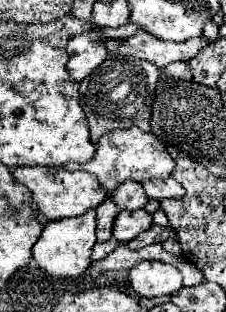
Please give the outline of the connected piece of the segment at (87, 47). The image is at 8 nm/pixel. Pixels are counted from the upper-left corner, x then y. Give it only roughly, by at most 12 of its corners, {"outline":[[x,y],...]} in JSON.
{"outline":[[94,28],[70,38],[68,74],[82,82],[106,60]]}

